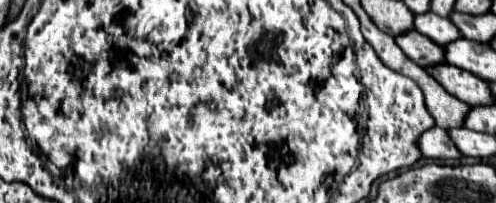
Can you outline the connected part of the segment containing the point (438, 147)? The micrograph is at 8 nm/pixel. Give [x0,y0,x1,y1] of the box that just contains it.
[419,126,463,160]

